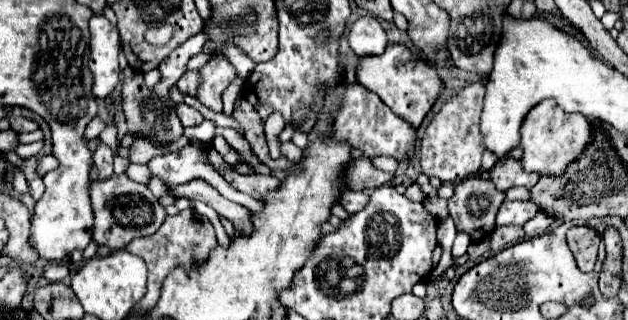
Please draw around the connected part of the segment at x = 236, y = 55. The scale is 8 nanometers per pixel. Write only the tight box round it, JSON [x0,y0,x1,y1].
[224,43,256,79]

